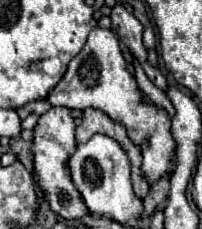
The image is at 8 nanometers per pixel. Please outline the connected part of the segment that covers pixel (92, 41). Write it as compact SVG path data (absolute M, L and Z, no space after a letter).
M95 28L89 34L83 50L69 62L65 76L61 78L57 88L53 88L47 100L51 102L51 106L63 106L69 110L83 112L87 108L95 108L105 112L113 122L125 126L127 136L133 140L135 146L141 148L141 172L149 186L173 174L177 142L171 134L171 118L163 106L155 106L153 102L145 100L141 88L137 86L137 80L127 70L125 58L119 48L119 38L113 30Z

